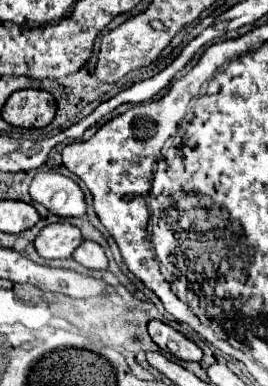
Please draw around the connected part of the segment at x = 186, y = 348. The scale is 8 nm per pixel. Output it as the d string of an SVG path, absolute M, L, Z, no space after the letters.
M150 320L148 332L162 352L168 352L180 360L196 360L196 362L202 360L202 350L192 340L188 340L184 334L170 328L168 324L160 320Z

